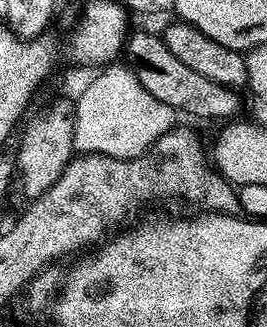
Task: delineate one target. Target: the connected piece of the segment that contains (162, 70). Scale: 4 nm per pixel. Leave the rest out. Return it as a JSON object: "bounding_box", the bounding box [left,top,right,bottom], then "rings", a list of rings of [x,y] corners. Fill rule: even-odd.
{"bounding_box":[123,32,241,122],"rings":[[[135,32],[125,41],[123,64],[133,72],[143,86],[143,90],[147,90],[147,94],[155,94],[155,98],[171,106],[174,113],[186,112],[187,115],[198,116],[201,120],[229,122],[240,113],[237,112],[241,108],[241,100],[237,97],[240,95],[234,89],[211,82],[209,78],[203,78],[203,74],[195,74],[191,66],[183,66],[183,62],[179,62],[179,58],[175,58],[175,54],[167,50],[160,35],[152,36],[149,32]]]}

